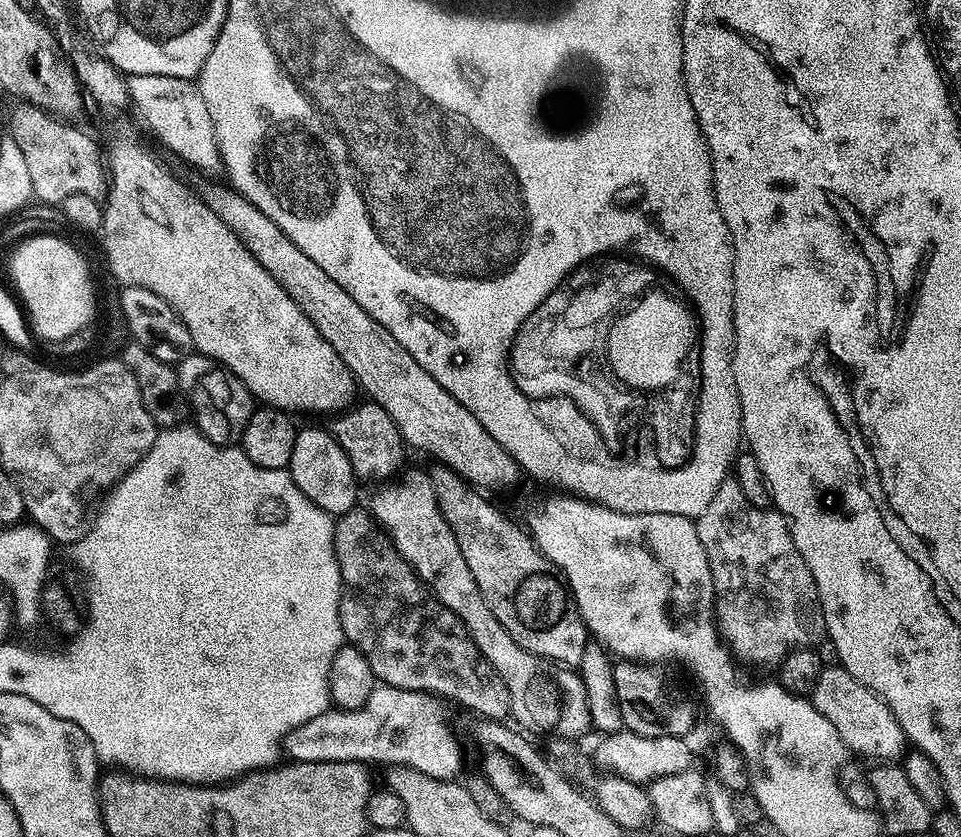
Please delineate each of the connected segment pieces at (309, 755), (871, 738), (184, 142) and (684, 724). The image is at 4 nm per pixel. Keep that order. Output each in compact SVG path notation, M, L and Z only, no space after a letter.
M377 683L370 698L366 698L362 706L354 710L332 706L328 711L318 714L318 718L310 718L310 722L302 722L302 726L289 730L284 736L282 752L292 762L358 762L369 766L374 763L383 766L401 764L422 770L422 774L430 774L430 778L456 780L460 772L460 744L451 726L444 721L440 704L441 701L429 693Z
M821 667L818 682L810 693L812 704L838 730L845 749L865 756L868 762L896 762L905 755L906 741L898 718L894 718L886 702L876 692L871 692L854 674L842 667Z
M138 74L128 76L128 99L131 107L140 111L148 128L177 156L200 172L220 172L224 167L218 142L214 138L214 122L210 122L210 110L206 110L206 98L202 98L199 83L162 74Z
M620 660L613 663L612 677L622 710L624 728L629 732L637 732L639 736L687 737L688 731L696 724L697 705L691 699L684 706L674 696L670 698L662 688L665 677L657 670L657 667L643 662Z

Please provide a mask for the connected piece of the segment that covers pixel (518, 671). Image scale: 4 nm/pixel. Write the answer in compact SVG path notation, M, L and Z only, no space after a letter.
M405 467L395 478L381 483L380 488L372 496L372 508L370 515L389 536L392 537L392 545L399 550L402 558L416 571L418 578L428 585L433 596L452 611L453 614L462 621L474 646L494 666L494 670L506 682L506 690L510 694L511 719L515 721L521 729L537 728L540 732L553 732L556 738L568 738L564 736L580 736L584 731L589 731L592 719L588 709L586 686L579 671L568 666L554 666L551 660L544 660L540 656L530 654L530 650L522 650L514 638L490 614L490 606L486 606L486 598L482 598L482 590L478 590L478 582L474 582L474 574L470 574L470 566L466 566L466 558L462 558L458 538L454 536L454 530L448 525L440 506L436 501L432 477L427 471L420 468Z

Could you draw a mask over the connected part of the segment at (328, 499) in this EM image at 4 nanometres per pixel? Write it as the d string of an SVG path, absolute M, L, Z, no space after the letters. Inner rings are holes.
M301 427L294 438L294 454L290 454L287 469L291 472L298 490L302 490L302 494L306 494L306 498L310 498L314 506L318 506L329 516L339 518L357 507L356 471L350 466L350 458L346 458L342 446L338 446L331 431Z

